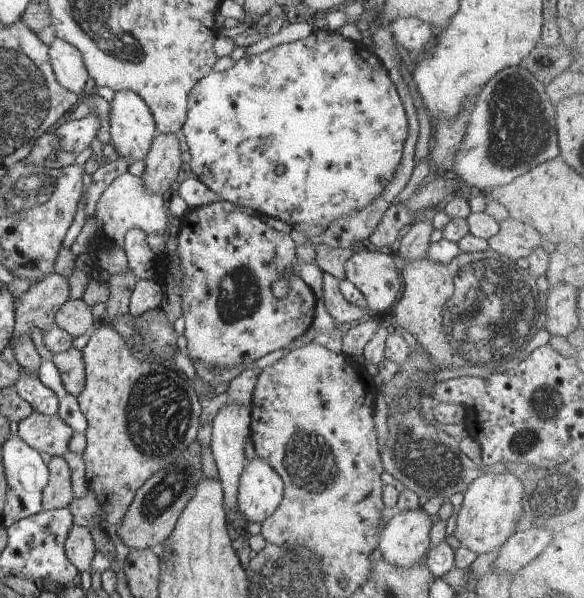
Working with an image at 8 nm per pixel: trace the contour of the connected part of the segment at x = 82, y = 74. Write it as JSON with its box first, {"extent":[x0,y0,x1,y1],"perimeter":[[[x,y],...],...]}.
{"extent":[49,37,89,93],"perimeter":[[[56,37],[49,46],[49,55],[57,83],[73,93],[81,93],[89,74],[79,49]]]}

